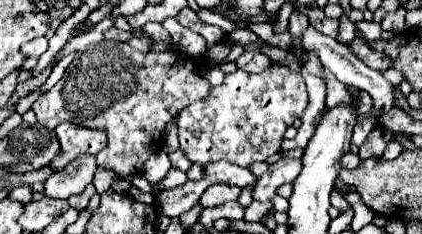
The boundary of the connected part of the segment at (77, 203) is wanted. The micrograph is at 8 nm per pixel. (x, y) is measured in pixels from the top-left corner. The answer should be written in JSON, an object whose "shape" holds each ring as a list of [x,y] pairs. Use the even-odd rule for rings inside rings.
{"shape":[[[89,184],[82,193],[71,196],[68,199],[68,202],[71,207],[81,211],[88,206],[88,203],[94,194],[96,194],[96,190],[92,184]]]}

